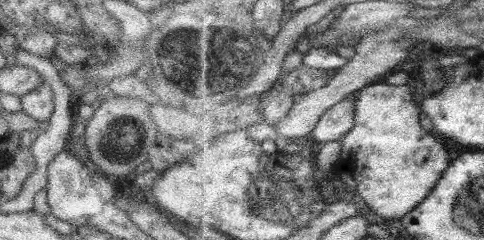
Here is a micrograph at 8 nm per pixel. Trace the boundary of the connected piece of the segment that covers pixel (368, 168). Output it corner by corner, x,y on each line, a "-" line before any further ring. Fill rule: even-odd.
375,83
356,93
357,96
357,116
356,126
350,130
350,134
344,141
342,158
337,167
339,176
348,186
348,190
358,194
371,208
372,213
388,220
388,218
398,218
402,220
410,215
422,204
435,190
444,173
454,160
450,160
450,154
446,146
438,140
439,135
430,134
422,126
423,107
418,106
416,94
408,85
390,85
388,83
-
418,150
426,150
426,154
432,150
430,156
423,155
420,164
416,164
414,156

